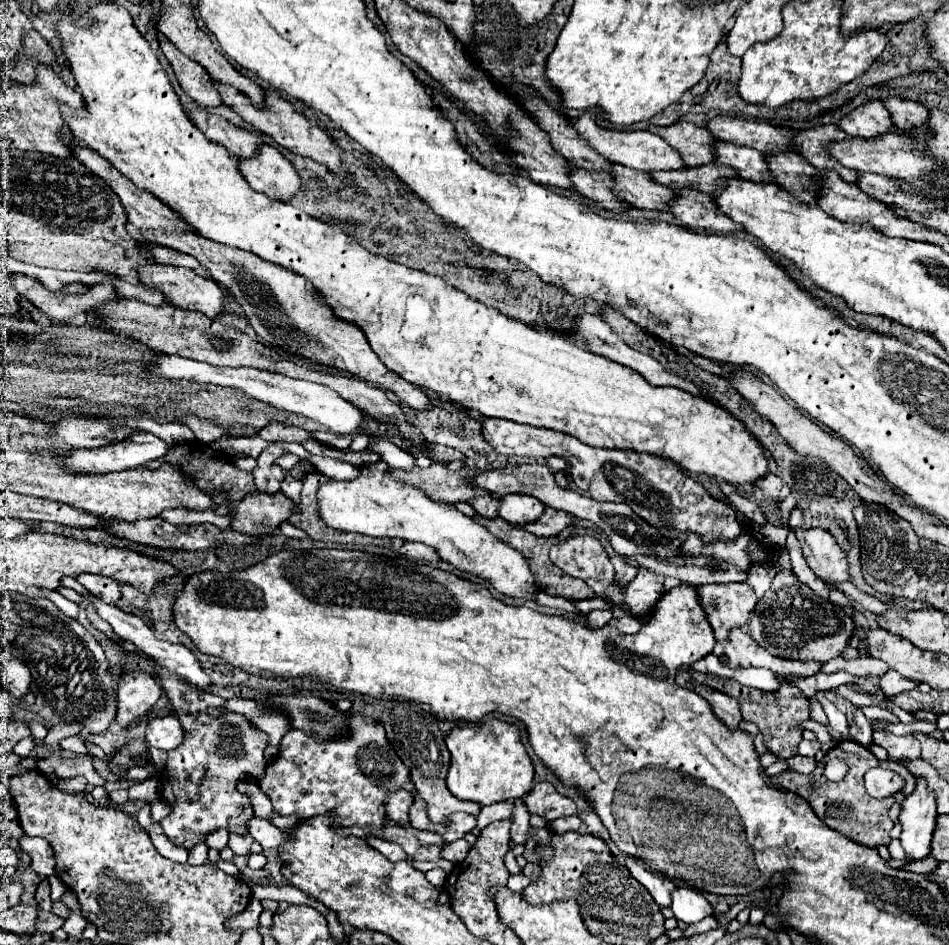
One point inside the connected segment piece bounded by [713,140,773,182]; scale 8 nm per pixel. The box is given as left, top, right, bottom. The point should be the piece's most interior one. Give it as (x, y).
(750, 164)

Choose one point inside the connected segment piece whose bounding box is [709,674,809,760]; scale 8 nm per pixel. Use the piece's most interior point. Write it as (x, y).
(779, 715)

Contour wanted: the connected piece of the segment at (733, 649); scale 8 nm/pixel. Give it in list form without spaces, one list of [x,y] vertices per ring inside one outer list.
[[[739,628],[731,630],[729,642],[715,644],[713,654],[715,656],[727,656],[729,668],[761,666],[761,668],[769,668],[771,672],[781,674],[781,676],[789,676],[789,674],[813,676],[821,668],[821,664],[817,664],[817,662],[789,662],[789,660],[775,658],[765,648],[757,646],[757,642],[745,630],[739,630]]]

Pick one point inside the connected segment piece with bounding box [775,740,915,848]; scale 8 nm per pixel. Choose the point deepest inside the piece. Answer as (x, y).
(845, 806)

